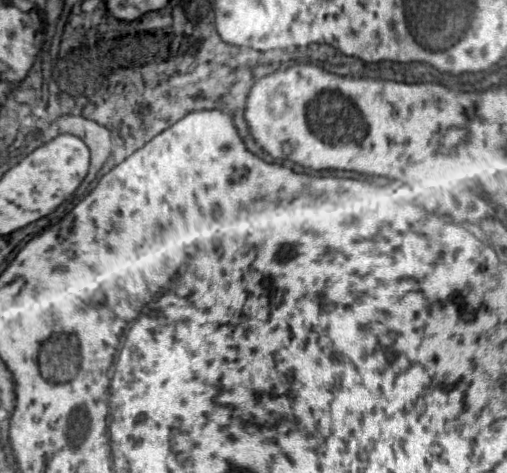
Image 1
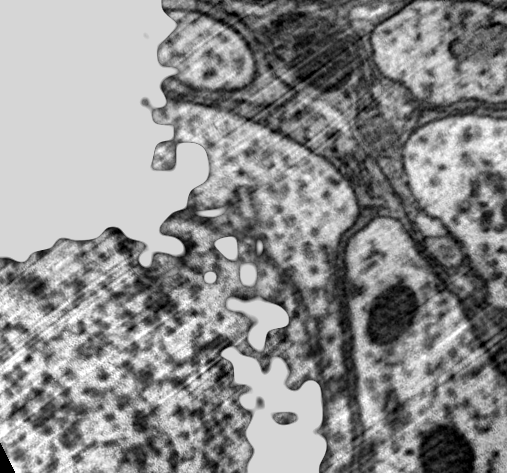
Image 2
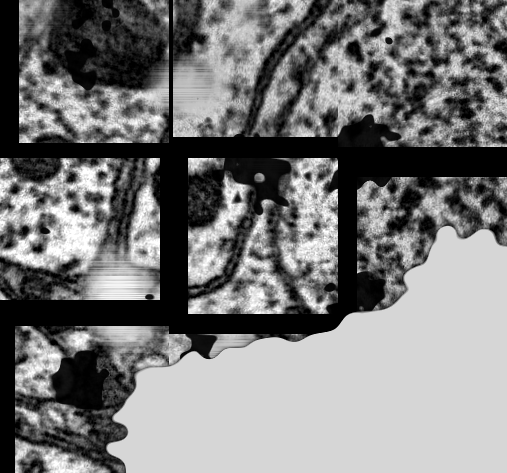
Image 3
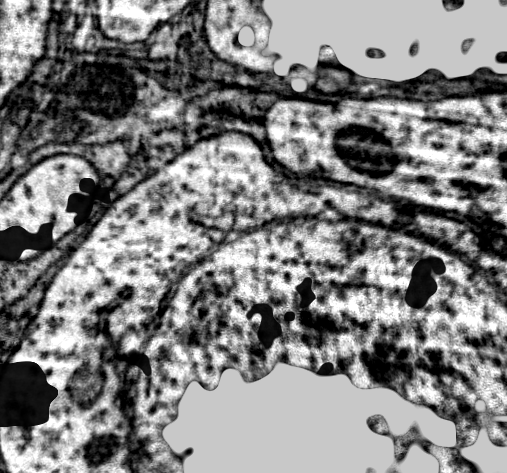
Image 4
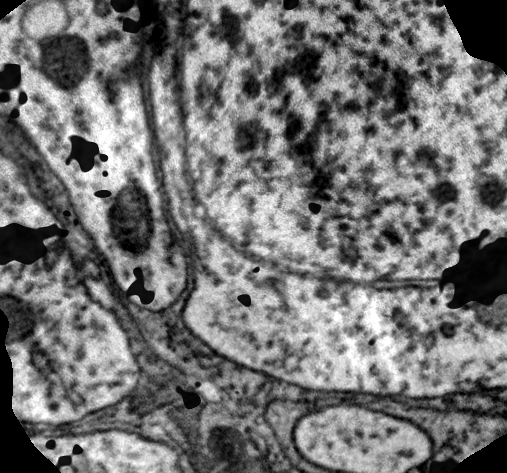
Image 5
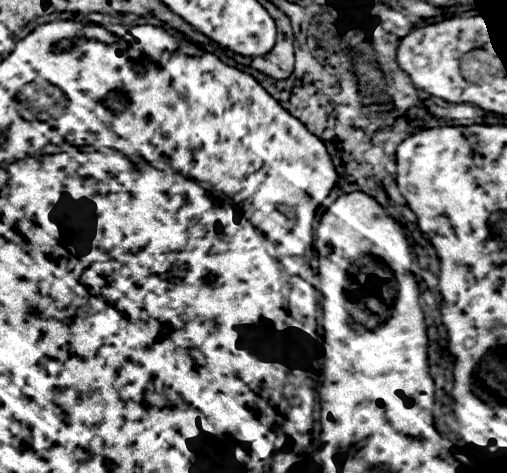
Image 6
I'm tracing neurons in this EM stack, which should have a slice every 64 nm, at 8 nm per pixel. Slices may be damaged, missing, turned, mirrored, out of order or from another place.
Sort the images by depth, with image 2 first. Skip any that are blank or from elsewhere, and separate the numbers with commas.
2, 4, 5, 6, 1, 3

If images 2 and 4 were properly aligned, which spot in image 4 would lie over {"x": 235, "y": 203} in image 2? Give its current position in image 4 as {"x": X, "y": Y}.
{"x": 197, "y": 233}

